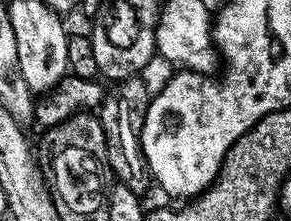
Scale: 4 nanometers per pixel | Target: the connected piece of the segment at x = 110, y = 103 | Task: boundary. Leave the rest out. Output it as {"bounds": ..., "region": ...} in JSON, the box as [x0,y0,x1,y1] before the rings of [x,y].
{"bounds":[98,78,153,196],"region":[[[129,78],[119,84],[119,87],[103,98],[98,116],[102,120],[105,131],[106,150],[109,153],[109,166],[111,172],[126,185],[130,191],[138,196],[145,196],[153,178],[149,174],[149,166],[142,154],[143,123],[146,118],[147,107],[150,105],[152,95],[146,85],[137,78]]]}

